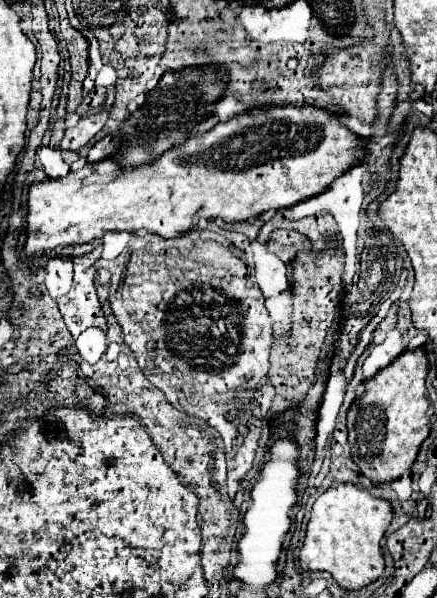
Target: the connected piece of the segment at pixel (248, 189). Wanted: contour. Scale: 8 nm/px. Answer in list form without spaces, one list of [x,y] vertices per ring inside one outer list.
[[[312,103],[272,105],[264,111],[266,113],[258,115],[236,115],[202,135],[192,135],[186,143],[172,147],[154,163],[122,169],[116,159],[104,159],[88,163],[80,171],[70,171],[62,179],[34,183],[28,193],[28,239],[24,251],[34,255],[56,247],[90,243],[108,231],[146,229],[158,237],[170,239],[190,231],[202,215],[204,219],[220,217],[224,223],[246,221],[264,211],[292,207],[294,203],[320,195],[334,179],[342,177],[368,155],[368,149],[360,145],[360,137],[352,133],[338,115]]]

